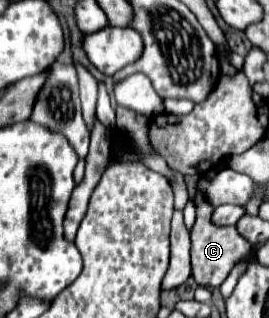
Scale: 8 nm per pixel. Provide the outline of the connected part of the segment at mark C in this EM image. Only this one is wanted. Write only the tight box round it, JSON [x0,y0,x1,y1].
[191,191,253,285]

